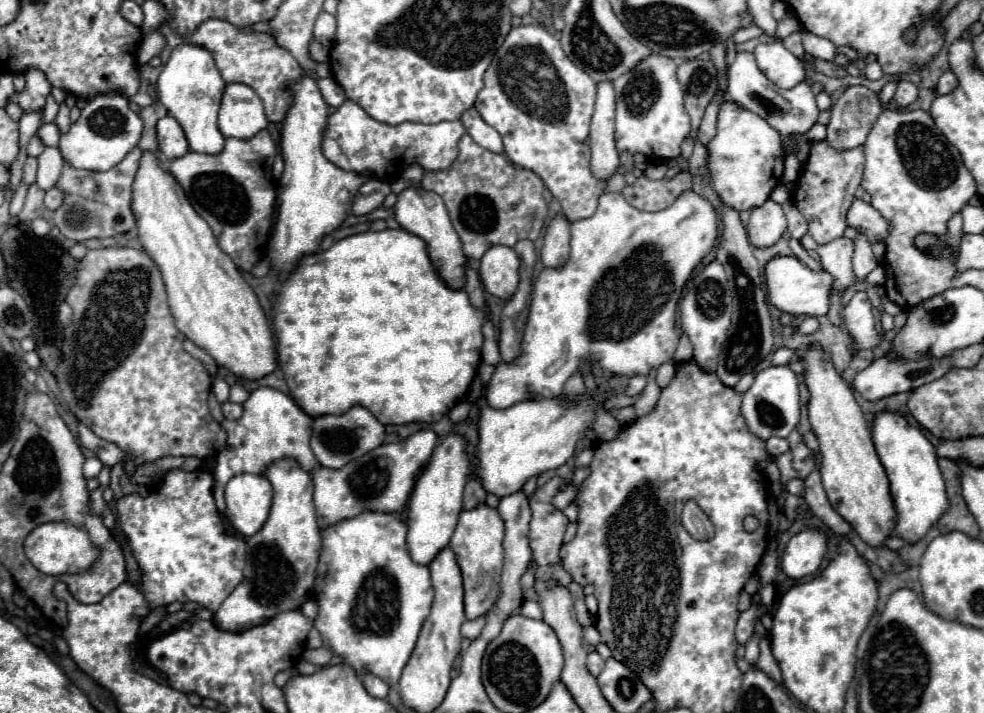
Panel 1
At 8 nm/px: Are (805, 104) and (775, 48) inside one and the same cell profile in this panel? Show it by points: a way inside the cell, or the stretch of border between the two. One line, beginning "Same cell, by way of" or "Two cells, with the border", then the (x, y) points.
Two cells, with the border (753, 52), (759, 69), (767, 76), (769, 81), (778, 85), (781, 89), (792, 89), (799, 83), (807, 80)

